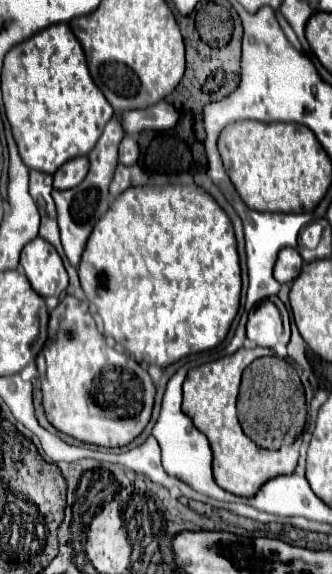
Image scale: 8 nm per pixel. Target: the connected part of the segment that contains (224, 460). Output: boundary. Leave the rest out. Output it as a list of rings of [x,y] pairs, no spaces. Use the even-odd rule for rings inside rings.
[[[242,347],[240,351],[236,351],[234,355],[210,361],[206,365],[200,365],[192,371],[188,371],[186,381],[184,381],[184,403],[182,403],[182,411],[192,419],[192,423],[208,437],[212,453],[214,453],[214,461],[212,461],[212,469],[214,469],[214,481],[240,497],[252,497],[256,495],[256,491],[272,477],[276,475],[292,475],[294,467],[298,463],[298,447],[300,441],[296,441],[294,445],[290,445],[290,471],[288,471],[288,459],[284,455],[284,451],[268,451],[262,447],[256,447],[256,443],[252,443],[244,433],[242,427],[238,423],[236,417],[236,395],[238,395],[238,385],[240,385],[240,377],[242,371],[258,357],[264,355],[272,355],[272,349],[262,349],[262,347],[252,347],[246,349]]]

